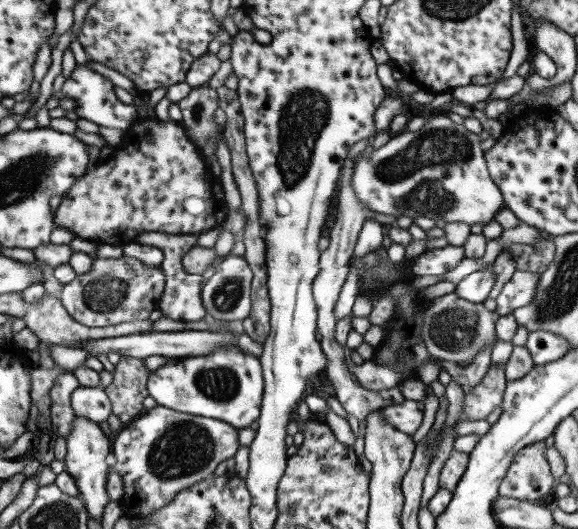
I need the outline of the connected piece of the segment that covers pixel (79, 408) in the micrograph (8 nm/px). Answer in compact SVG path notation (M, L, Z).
M79 386L74 389L71 405L76 416L83 416L98 424L107 421L107 417L112 413L112 403L106 391L99 386Z

